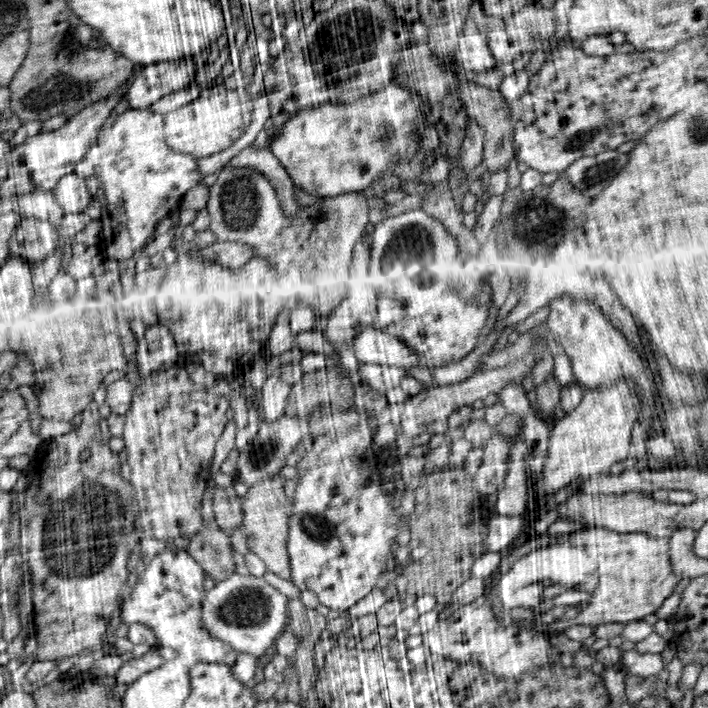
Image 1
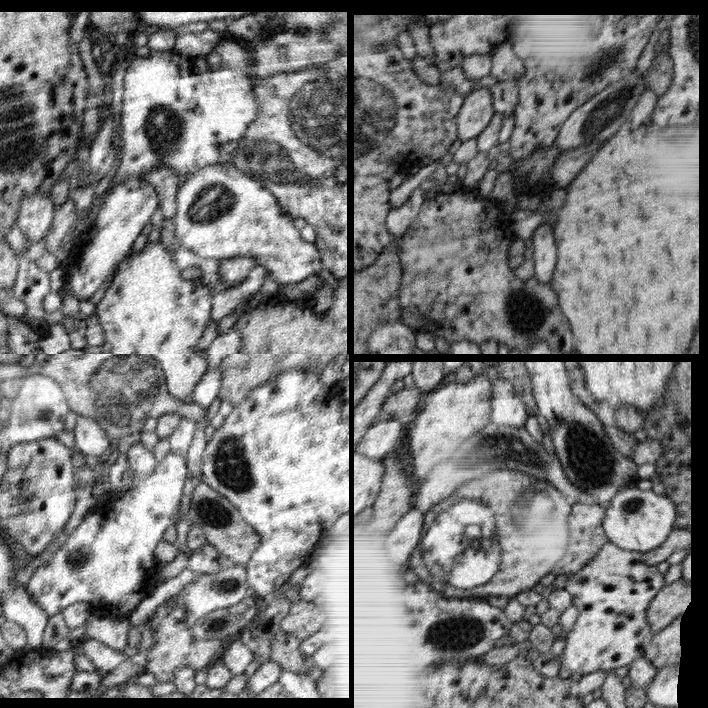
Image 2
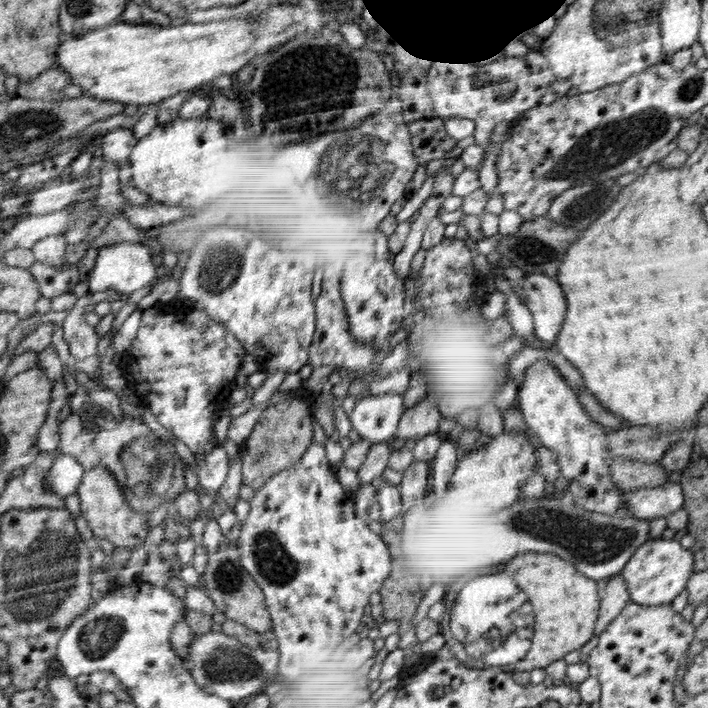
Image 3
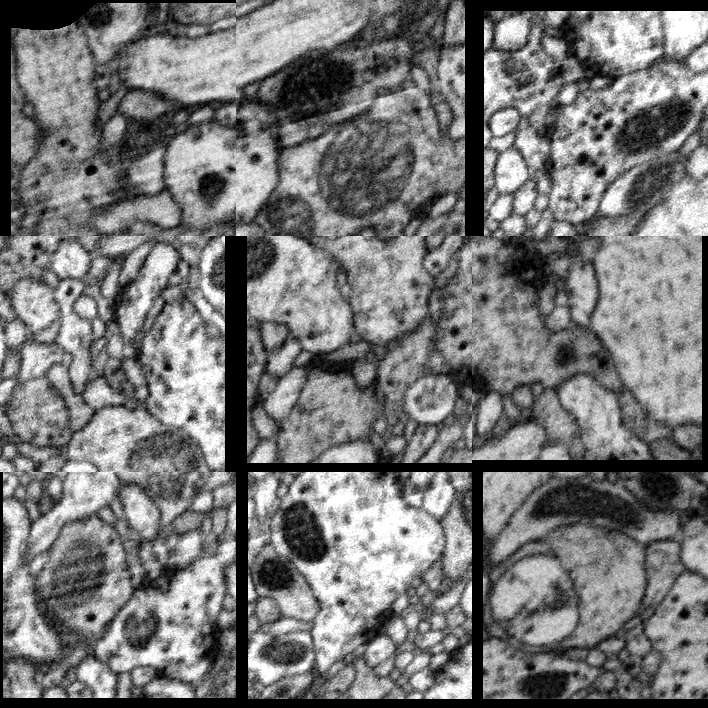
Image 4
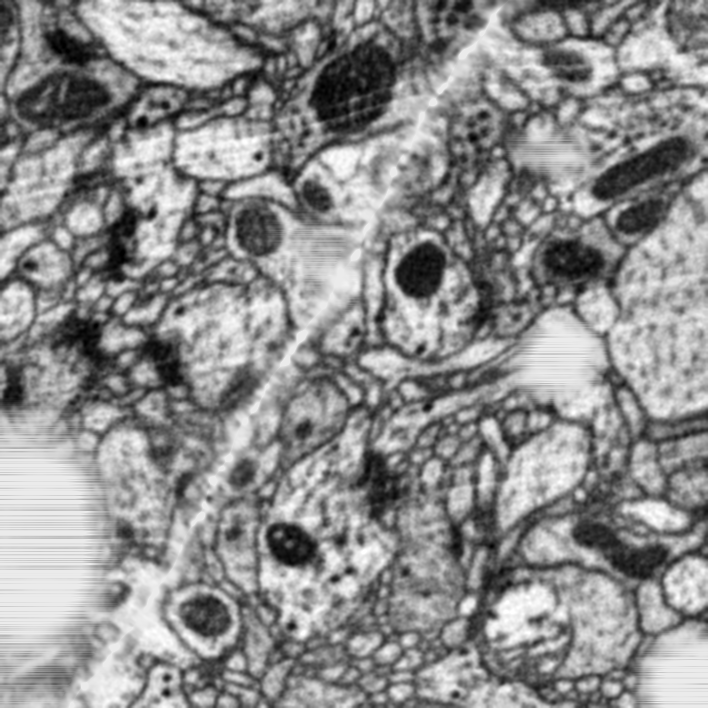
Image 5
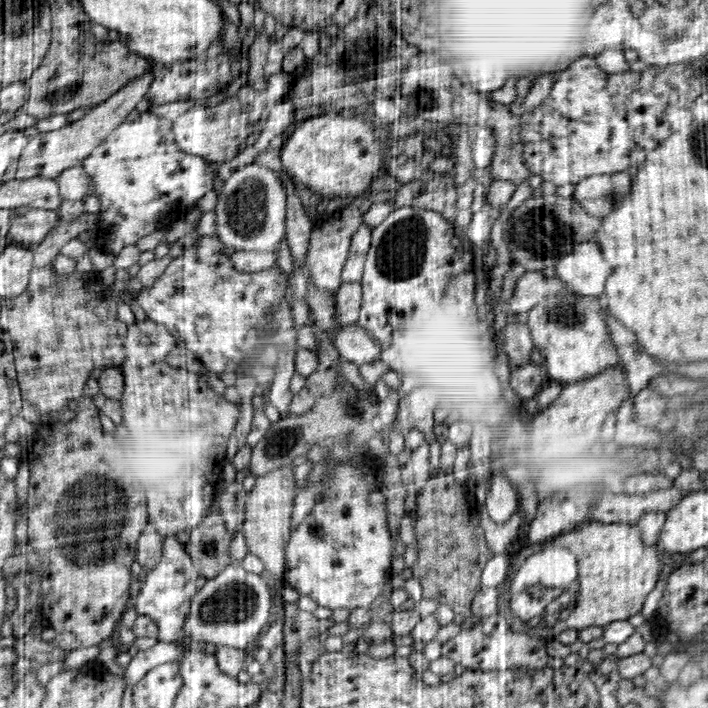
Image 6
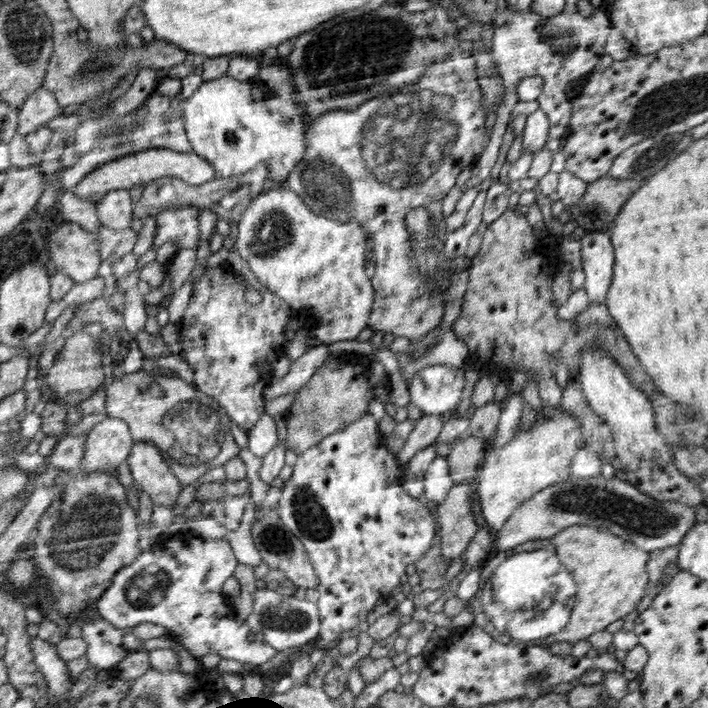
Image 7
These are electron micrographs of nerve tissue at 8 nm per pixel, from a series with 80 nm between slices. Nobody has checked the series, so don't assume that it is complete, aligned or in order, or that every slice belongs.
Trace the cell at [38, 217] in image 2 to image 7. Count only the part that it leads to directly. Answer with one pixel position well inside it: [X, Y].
[117, 210]

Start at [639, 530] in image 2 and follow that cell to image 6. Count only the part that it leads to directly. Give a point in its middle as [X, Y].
[690, 525]

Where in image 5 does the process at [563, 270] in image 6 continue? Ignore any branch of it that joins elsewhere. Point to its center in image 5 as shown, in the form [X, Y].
[594, 305]

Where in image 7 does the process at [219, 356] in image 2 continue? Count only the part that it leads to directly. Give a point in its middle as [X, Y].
[301, 373]

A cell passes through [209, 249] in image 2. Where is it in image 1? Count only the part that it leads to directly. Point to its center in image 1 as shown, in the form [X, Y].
[311, 265]

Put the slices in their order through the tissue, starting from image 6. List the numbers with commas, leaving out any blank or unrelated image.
6, 1, 5, 3, 7, 4, 2

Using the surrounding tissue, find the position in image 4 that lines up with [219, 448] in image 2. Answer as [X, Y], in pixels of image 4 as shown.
[287, 517]

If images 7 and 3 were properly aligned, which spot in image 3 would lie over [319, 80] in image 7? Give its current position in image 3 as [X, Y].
[280, 110]

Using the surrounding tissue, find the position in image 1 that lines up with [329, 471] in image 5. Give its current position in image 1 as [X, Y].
[343, 453]

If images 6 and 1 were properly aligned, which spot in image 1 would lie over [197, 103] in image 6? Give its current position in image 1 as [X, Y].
[180, 100]

